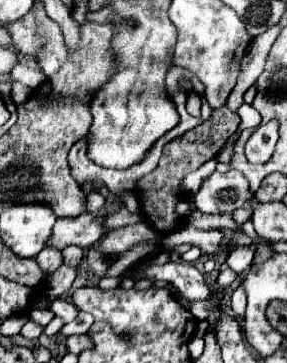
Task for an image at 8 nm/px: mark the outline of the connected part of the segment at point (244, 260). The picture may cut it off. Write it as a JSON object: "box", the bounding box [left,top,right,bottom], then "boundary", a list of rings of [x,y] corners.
{"box":[226,246,254,274],"boundary":[[[238,246],[238,248],[236,248],[232,254],[228,254],[228,258],[226,258],[228,266],[230,266],[236,274],[242,274],[242,272],[252,264],[252,260],[254,260],[254,252],[252,252],[250,246]]]}

